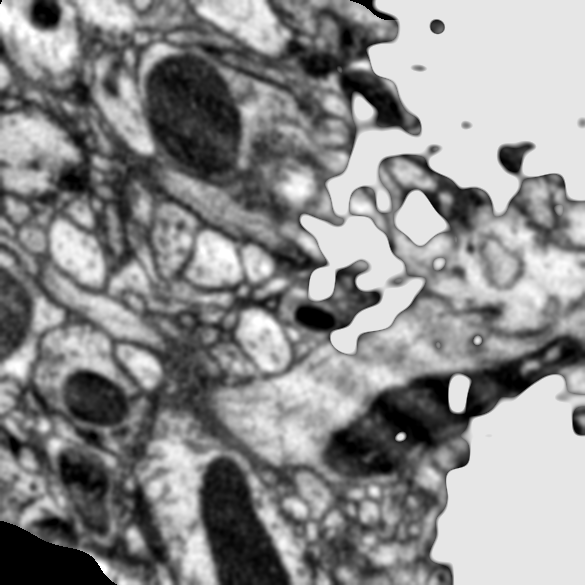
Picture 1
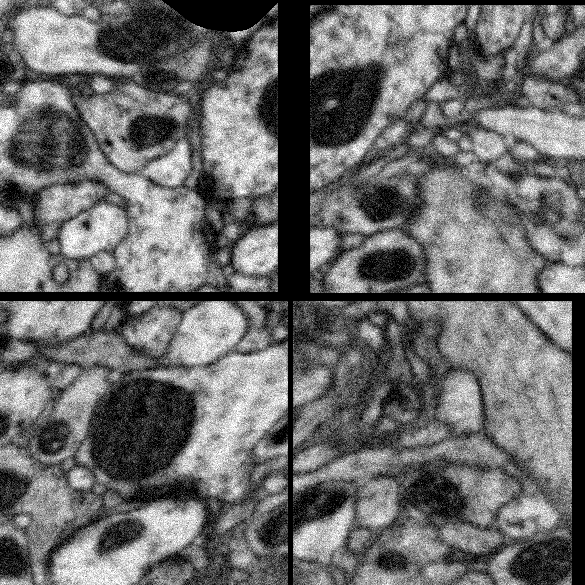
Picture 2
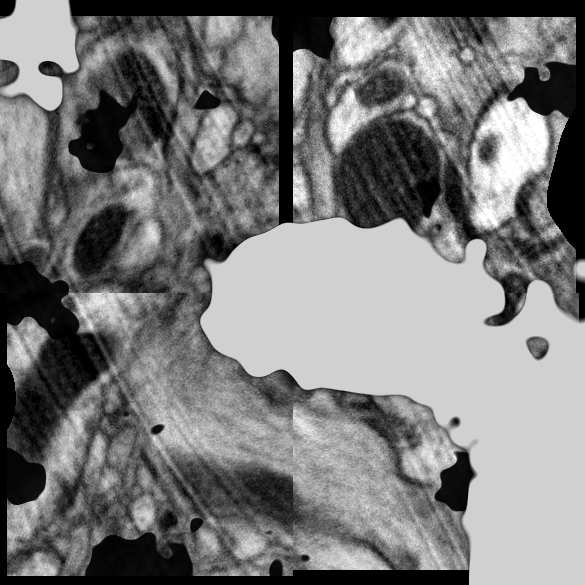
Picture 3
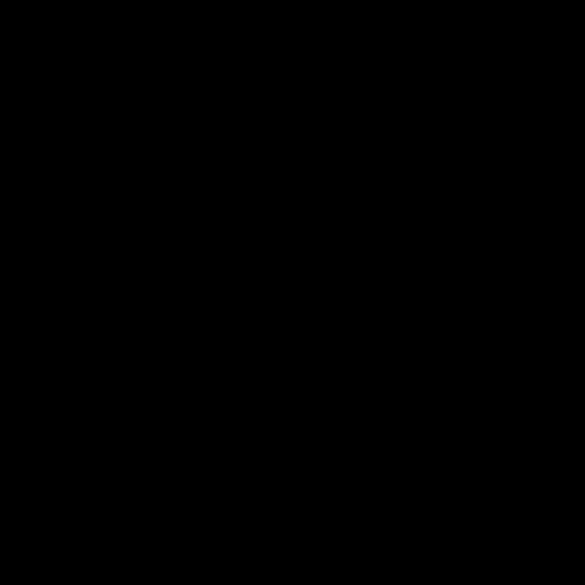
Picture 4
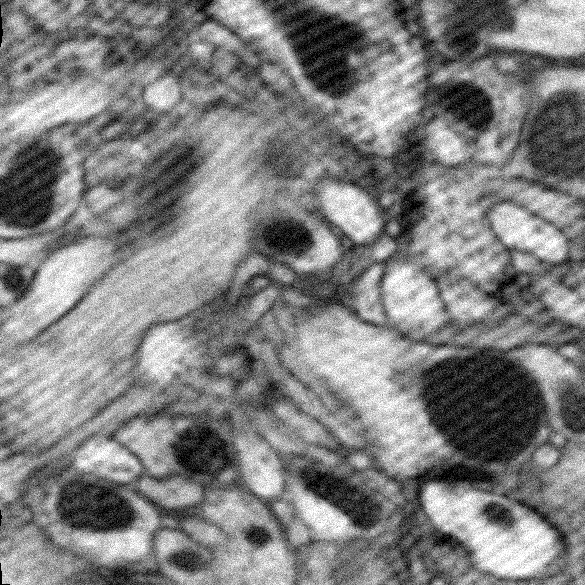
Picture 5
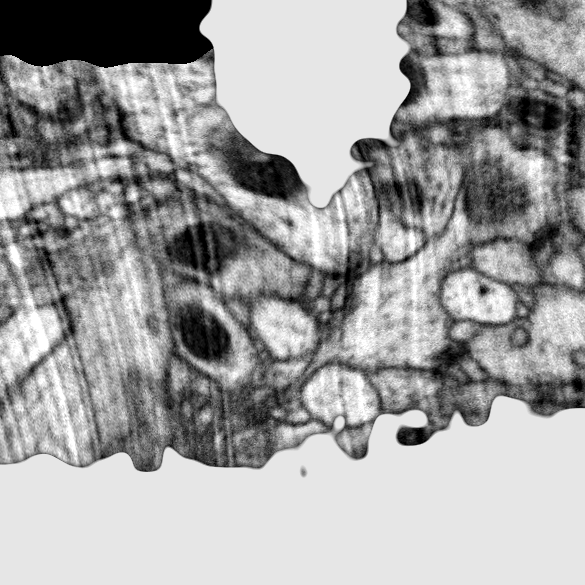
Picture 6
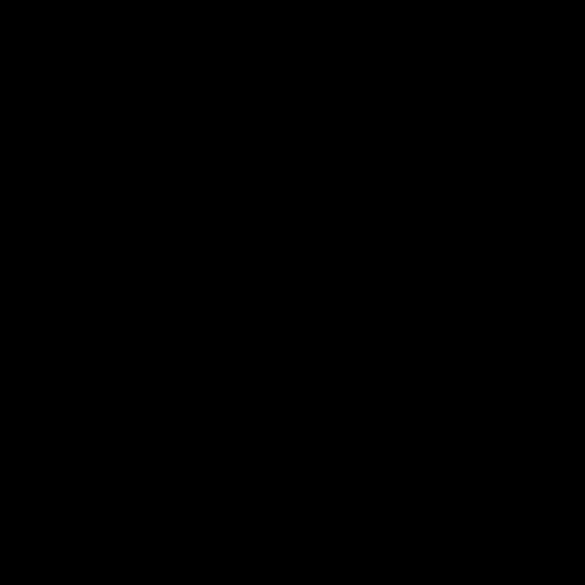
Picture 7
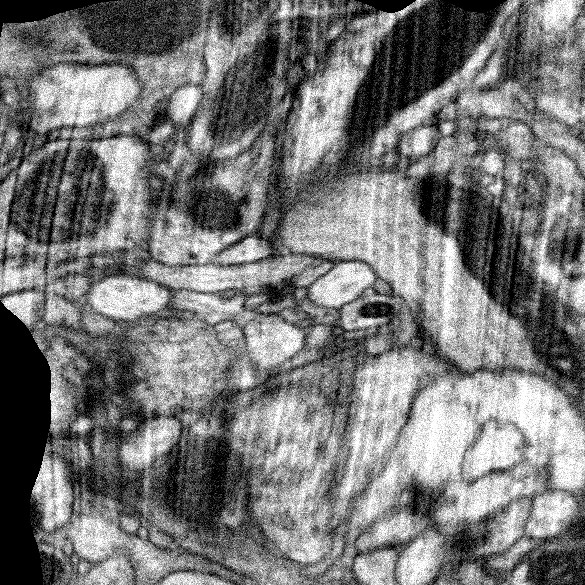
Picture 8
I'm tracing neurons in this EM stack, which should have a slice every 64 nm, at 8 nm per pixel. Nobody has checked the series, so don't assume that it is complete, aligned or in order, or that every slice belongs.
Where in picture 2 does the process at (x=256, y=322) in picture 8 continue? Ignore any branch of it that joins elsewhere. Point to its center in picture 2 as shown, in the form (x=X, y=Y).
(x=209, y=331)

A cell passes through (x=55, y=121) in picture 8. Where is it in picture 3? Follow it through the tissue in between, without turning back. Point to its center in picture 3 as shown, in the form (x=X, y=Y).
(x=14, y=138)

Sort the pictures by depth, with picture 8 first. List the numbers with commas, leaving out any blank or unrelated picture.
8, 1, 3, 5, 2, 6

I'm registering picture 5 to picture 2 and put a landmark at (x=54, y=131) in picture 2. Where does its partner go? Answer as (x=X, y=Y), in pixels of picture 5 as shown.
(x=562, y=127)

